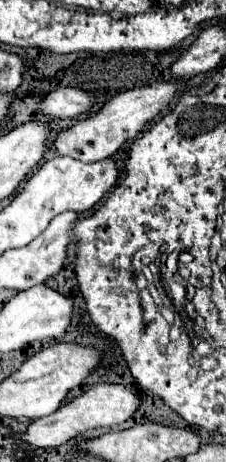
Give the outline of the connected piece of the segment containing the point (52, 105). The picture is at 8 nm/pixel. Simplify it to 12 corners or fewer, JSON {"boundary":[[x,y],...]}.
{"boundary":[[75,87],[41,97],[37,111],[47,119],[77,119],[93,95]]}

